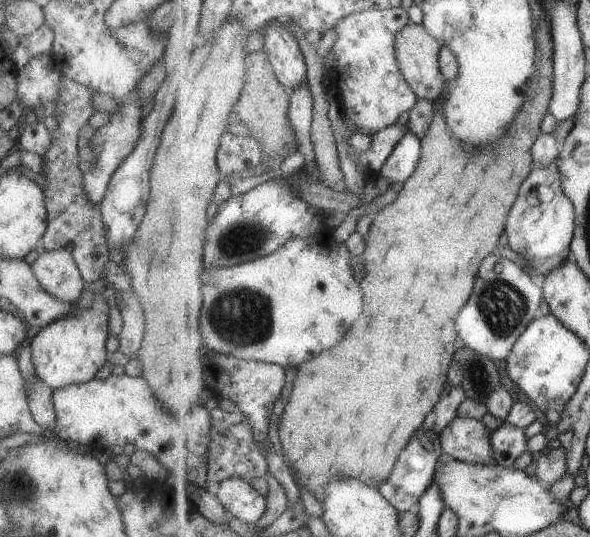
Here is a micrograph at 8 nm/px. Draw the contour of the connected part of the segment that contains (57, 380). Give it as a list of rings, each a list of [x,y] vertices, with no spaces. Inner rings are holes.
[[[88,287],[81,290],[75,309],[34,330],[28,338],[36,377],[51,390],[90,380],[108,359],[104,341],[108,338],[108,303],[103,294]]]

